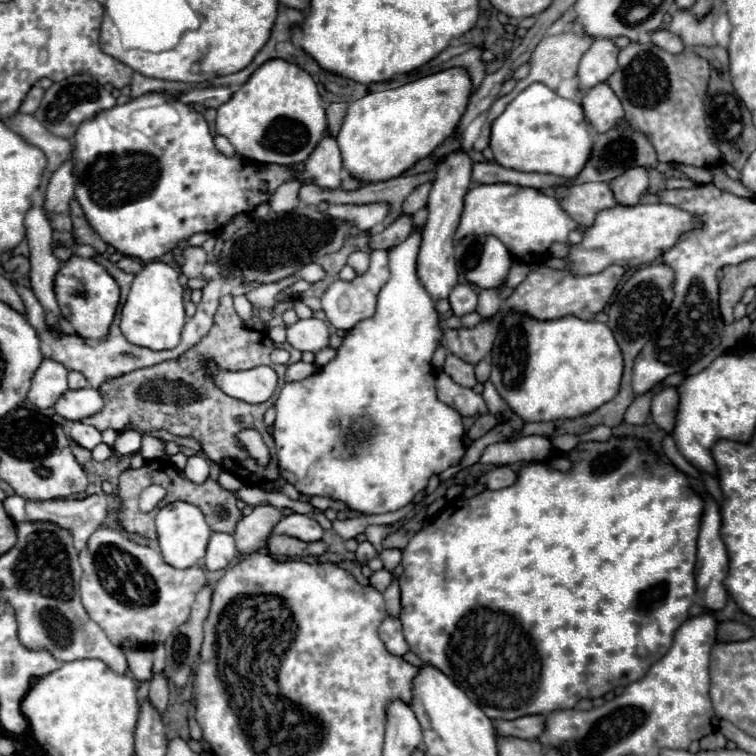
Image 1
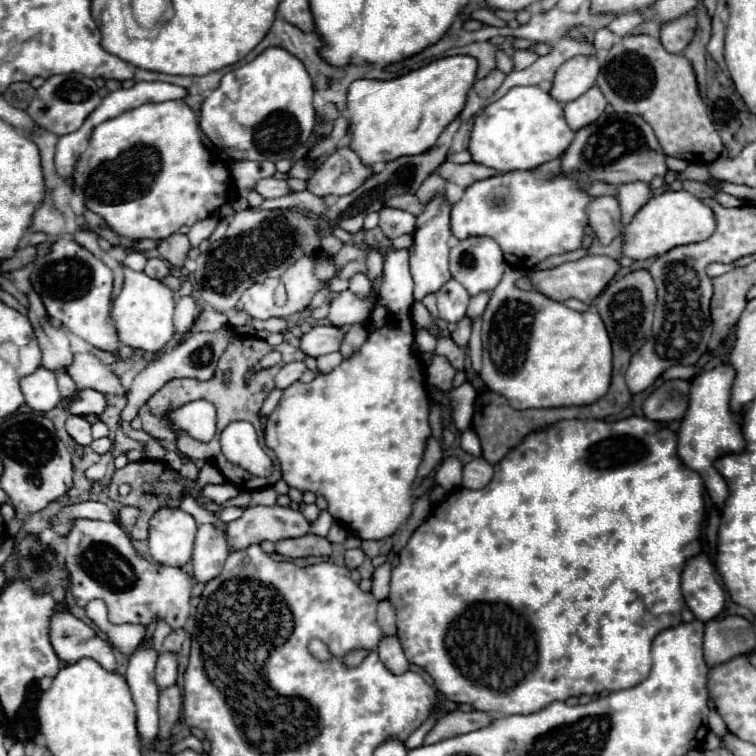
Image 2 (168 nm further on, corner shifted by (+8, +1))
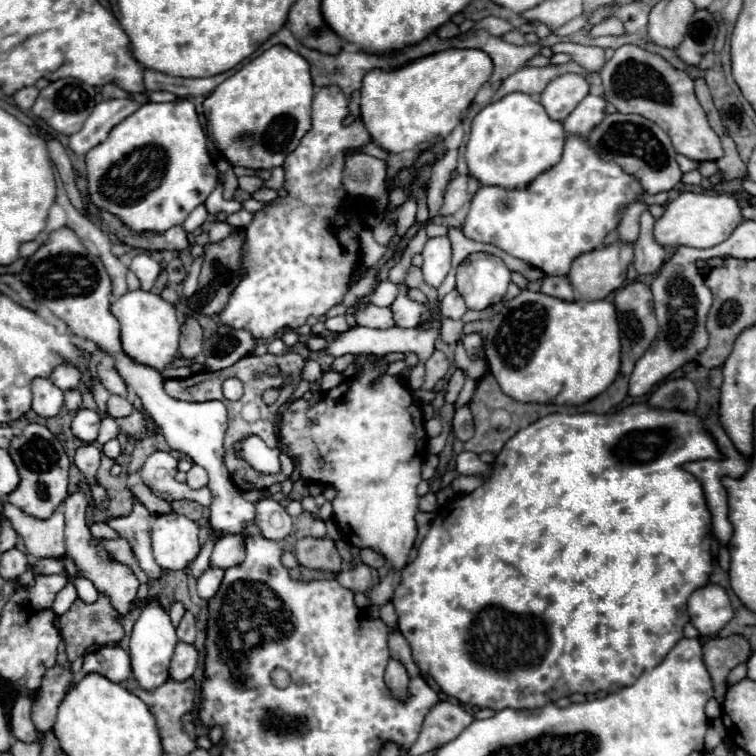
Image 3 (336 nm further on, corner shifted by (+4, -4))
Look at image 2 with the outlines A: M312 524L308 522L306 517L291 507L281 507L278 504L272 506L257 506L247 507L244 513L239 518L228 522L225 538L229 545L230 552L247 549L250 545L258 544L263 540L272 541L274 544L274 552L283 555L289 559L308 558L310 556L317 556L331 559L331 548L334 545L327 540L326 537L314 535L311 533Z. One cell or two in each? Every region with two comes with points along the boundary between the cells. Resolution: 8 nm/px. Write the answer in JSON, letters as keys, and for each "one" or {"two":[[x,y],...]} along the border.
{"A":{"two":[[310,533],[308,532],[302,536],[281,538],[273,543]]}}

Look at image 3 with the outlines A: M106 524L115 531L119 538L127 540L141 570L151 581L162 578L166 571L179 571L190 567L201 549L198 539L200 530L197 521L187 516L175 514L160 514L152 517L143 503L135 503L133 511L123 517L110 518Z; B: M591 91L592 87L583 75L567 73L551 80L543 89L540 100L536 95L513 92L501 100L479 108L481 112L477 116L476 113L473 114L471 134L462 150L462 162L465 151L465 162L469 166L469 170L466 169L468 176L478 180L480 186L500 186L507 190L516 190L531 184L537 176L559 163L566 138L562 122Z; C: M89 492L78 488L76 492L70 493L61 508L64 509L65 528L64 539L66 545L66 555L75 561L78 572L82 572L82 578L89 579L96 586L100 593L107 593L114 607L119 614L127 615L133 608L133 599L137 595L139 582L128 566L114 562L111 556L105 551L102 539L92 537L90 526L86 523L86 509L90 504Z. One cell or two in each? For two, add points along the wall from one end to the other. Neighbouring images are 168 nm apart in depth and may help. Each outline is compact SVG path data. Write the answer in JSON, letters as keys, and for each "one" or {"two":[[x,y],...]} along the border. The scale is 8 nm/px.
{"A":{"two":[[154,517],[149,530],[151,550],[155,561],[165,571]]},"B":{"two":[[539,100],[546,113],[552,119],[558,120],[561,123]]},"C":"one"}

